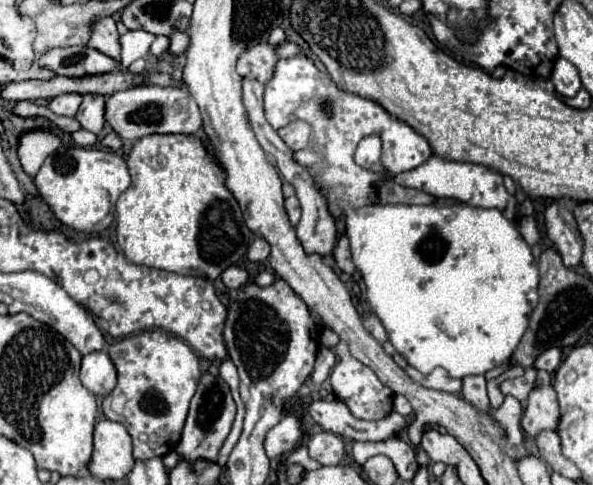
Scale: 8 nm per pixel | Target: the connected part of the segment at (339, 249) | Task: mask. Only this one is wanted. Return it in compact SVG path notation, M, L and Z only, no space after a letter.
M339 235L337 237L337 243L333 247L333 259L335 259L335 265L343 271L343 273L353 273L355 271L355 265L353 265L353 259L351 259L351 251L349 251L349 241L345 235Z

